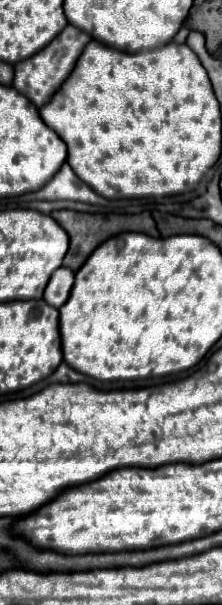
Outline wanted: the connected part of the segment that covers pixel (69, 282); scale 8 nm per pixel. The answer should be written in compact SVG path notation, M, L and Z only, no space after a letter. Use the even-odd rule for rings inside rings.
M60 267L52 273L48 287L44 291L44 301L52 307L62 307L70 297L70 289L74 285L74 273L68 267Z

